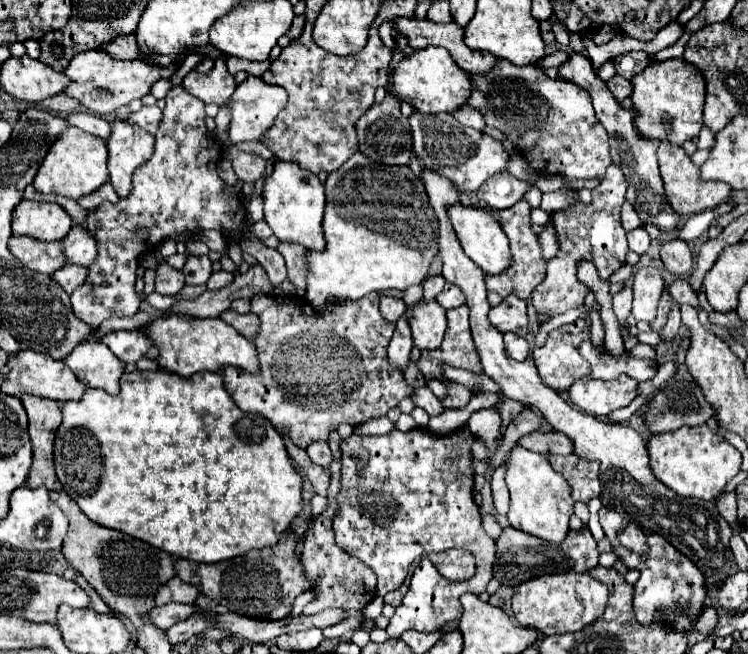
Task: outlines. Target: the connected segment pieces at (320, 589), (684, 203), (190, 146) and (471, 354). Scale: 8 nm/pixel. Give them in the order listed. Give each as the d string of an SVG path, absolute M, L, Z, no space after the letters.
M334 432L328 438L330 450L334 454L332 464L328 466L330 474L332 474L332 484L328 488L328 510L324 514L320 514L318 518L314 518L306 540L304 540L304 552L302 552L302 566L304 566L304 578L310 582L310 590L316 594L316 600L312 600L310 604L306 604L304 614L316 614L322 612L326 608L364 608L368 602L372 602L372 598L376 596L376 578L374 572L366 566L362 566L356 558L350 558L342 548L336 546L334 542L334 530L332 530L332 522L334 516L338 512L338 502L336 496L342 488L340 484L340 476L342 476L342 450L340 450L340 434Z
M662 142L660 148L658 148L658 164L660 164L660 174L662 174L662 180L664 180L666 196L672 204L674 212L678 212L682 216L692 216L692 214L698 214L698 212L704 212L704 210L712 210L712 208L724 204L732 194L732 188L726 186L724 182L702 180L700 168L694 166L690 156L678 146L670 146L668 142Z
M174 86L166 96L166 108L162 112L162 120L156 132L156 144L154 144L154 156L146 166L140 166L134 172L134 190L128 198L120 200L118 204L106 204L98 206L98 210L90 212L86 228L96 236L98 240L98 258L90 266L86 282L76 288L70 296L74 314L86 322L88 326L98 326L110 316L134 316L140 298L134 292L134 284L137 278L136 263L140 255L147 254L147 242L158 244L166 236L174 236L180 232L202 232L202 230L218 230L222 236L240 238L244 228L246 212L242 208L242 194L240 192L228 192L228 184L218 176L218 140L208 136L206 124L204 124L206 112L204 102L198 102L192 94L188 94L182 86Z
M466 306L450 308L446 316L448 316L448 328L442 346L432 352L422 352L418 360L418 368L426 376L426 380L440 378L442 382L446 382L438 366L442 362L470 372L482 372L482 366L478 362L478 352L474 348L474 340L468 326L468 308Z

